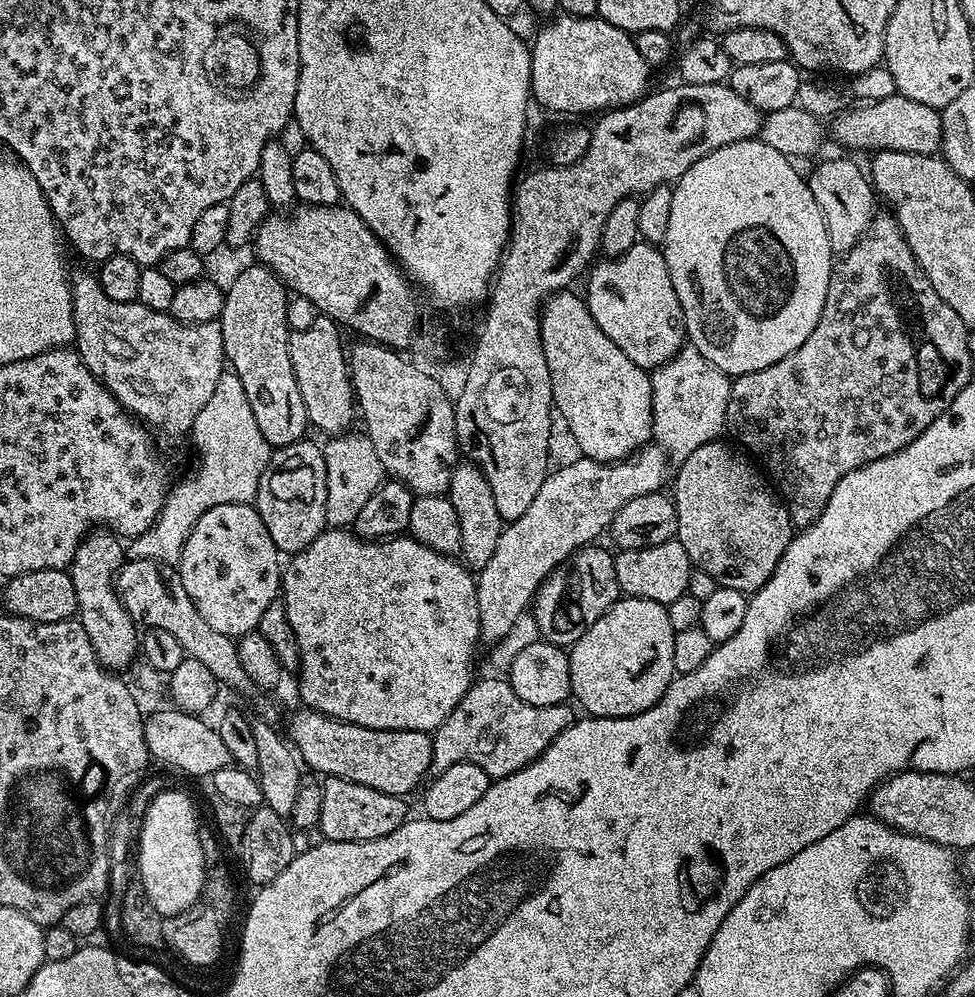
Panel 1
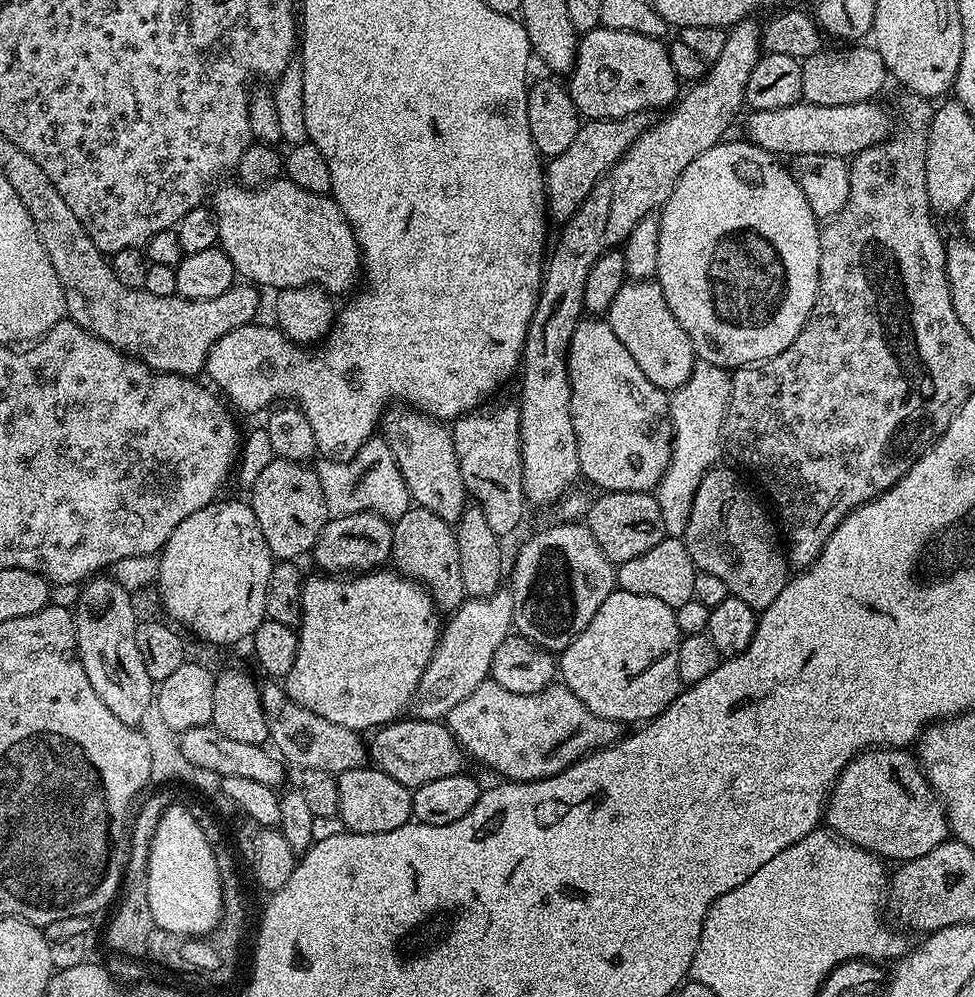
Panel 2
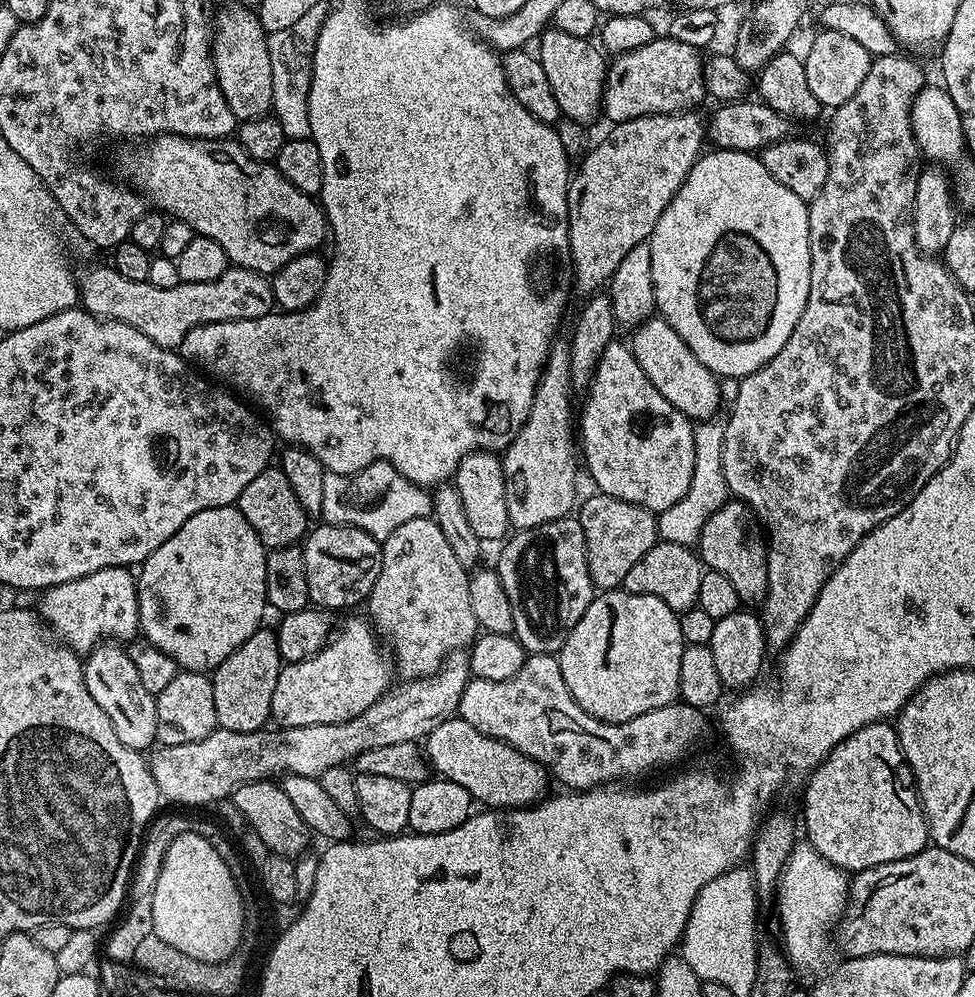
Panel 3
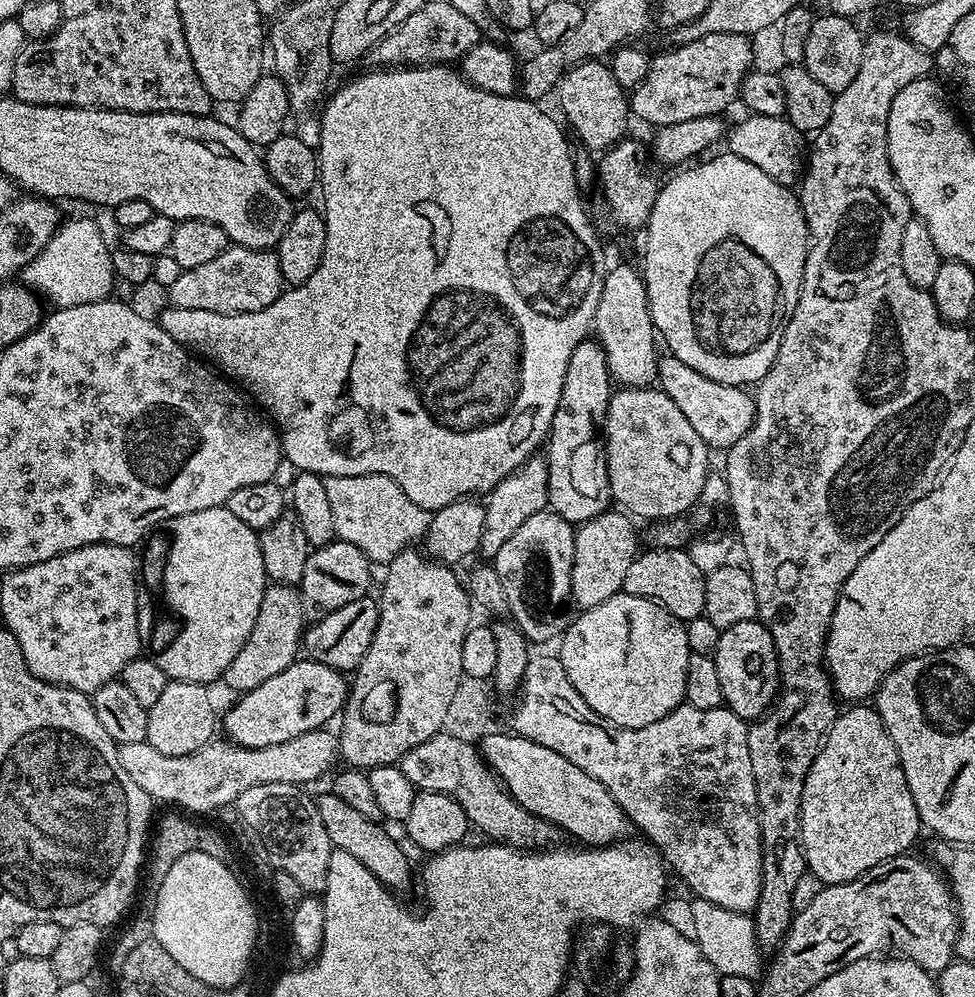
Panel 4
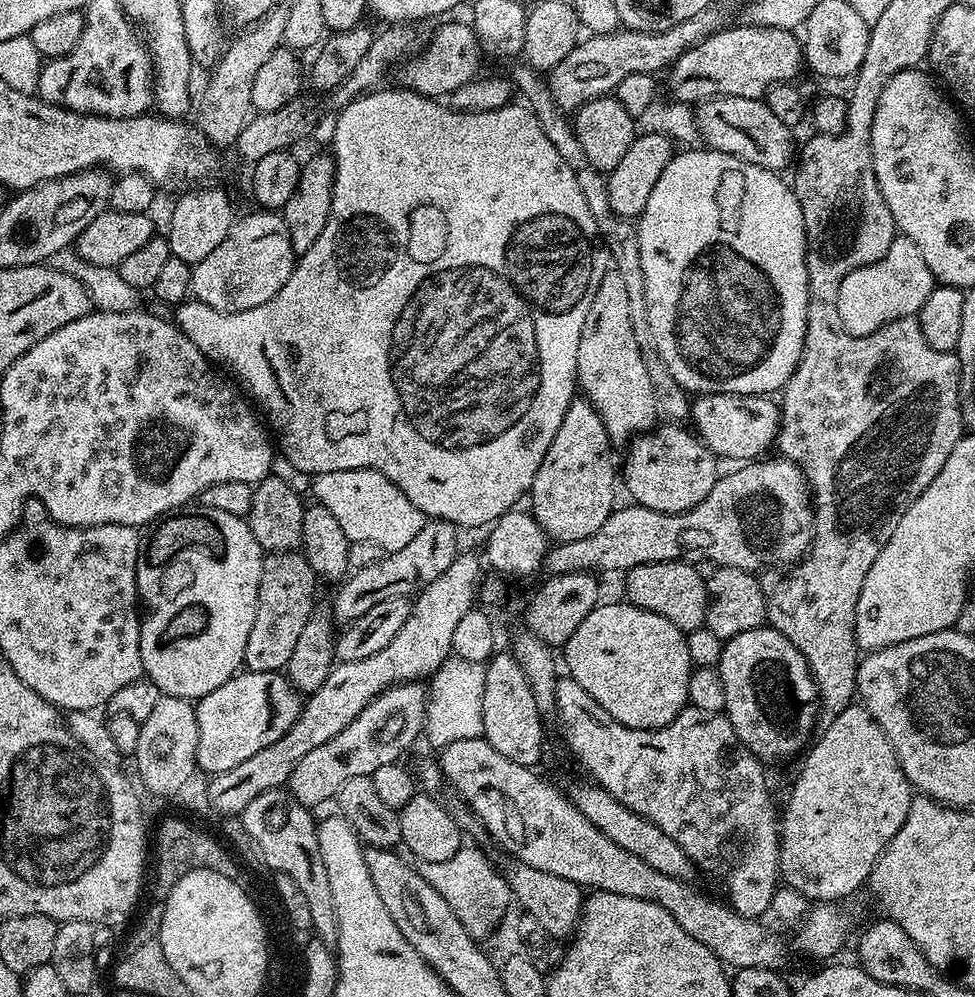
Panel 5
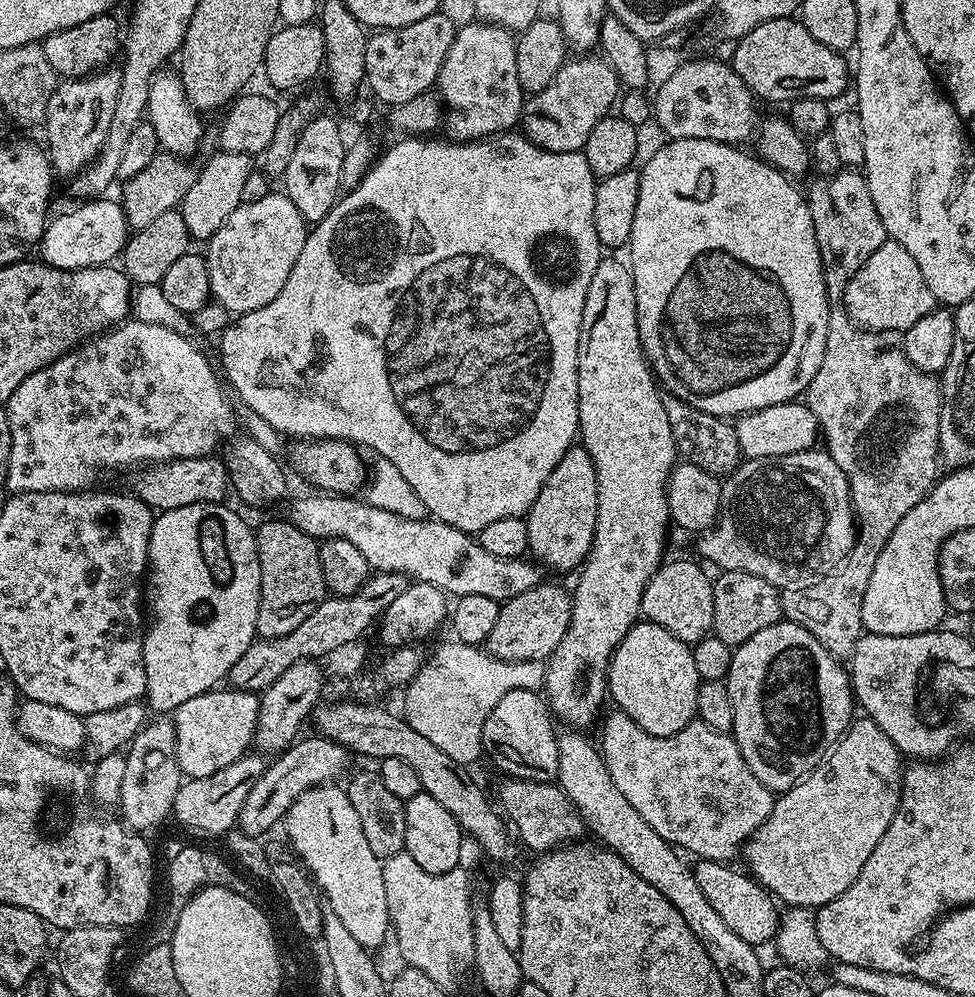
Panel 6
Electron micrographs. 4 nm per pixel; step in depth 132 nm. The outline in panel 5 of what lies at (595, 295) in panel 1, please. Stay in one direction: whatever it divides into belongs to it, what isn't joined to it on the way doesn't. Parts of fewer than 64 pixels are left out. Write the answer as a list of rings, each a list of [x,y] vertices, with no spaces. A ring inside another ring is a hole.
[[[705,392],[697,395],[695,399],[691,401],[690,420],[696,423],[696,425],[694,425],[695,431],[698,433],[700,439],[703,440],[704,445],[708,447],[716,457],[724,459],[725,456],[728,460],[736,460],[732,462],[751,462],[757,458],[763,457],[765,453],[767,453],[764,451],[766,451],[768,447],[771,449],[773,445],[775,445],[776,435],[780,432],[780,406],[771,395],[751,396],[750,394],[714,394],[713,392]]]

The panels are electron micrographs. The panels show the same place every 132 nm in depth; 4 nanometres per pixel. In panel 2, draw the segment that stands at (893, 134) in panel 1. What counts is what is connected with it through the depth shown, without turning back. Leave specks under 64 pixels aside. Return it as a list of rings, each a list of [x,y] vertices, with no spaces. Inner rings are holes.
[[[801,102],[778,110],[752,110],[748,116],[747,143],[756,144],[777,158],[795,158],[802,154],[830,154],[851,158],[880,143],[889,135],[888,112],[876,102],[846,106],[818,106]]]

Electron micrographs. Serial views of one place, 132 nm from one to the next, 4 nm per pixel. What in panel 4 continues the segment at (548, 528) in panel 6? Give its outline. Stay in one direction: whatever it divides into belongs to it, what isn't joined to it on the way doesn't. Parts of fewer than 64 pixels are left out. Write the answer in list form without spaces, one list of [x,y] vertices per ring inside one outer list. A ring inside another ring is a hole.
[[[586,338],[574,346],[570,366],[566,366],[566,382],[562,382],[562,398],[554,410],[552,428],[546,441],[548,462],[548,508],[573,526],[609,511],[613,503],[608,467],[604,457],[604,441],[598,431],[598,421],[608,412],[608,403],[614,391],[613,381],[600,343]]]

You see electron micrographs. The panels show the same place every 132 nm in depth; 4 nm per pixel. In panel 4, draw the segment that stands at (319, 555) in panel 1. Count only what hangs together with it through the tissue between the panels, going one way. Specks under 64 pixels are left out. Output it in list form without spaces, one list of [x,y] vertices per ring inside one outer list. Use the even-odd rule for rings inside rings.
[[[307,658],[297,659],[282,674],[274,674],[262,686],[254,686],[254,690],[243,693],[240,700],[228,713],[222,716],[222,732],[234,744],[243,748],[261,748],[262,746],[278,746],[278,742],[290,742],[290,738],[298,738],[298,734],[315,732],[323,729],[327,720],[335,721],[343,713],[344,702],[348,698],[350,684],[335,668],[327,668]]]

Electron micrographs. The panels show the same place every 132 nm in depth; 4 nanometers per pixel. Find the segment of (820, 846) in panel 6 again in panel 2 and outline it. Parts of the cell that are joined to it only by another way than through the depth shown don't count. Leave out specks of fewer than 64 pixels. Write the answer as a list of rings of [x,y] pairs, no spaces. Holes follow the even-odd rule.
[[[869,748],[858,753],[851,762],[840,771],[840,775],[836,777],[835,784],[832,785],[831,792],[828,793],[828,802],[826,805],[826,824],[829,829],[839,839],[847,840],[849,844],[853,844],[855,848],[861,848],[867,852],[874,853],[875,856],[883,858],[885,861],[903,862],[913,860],[914,858],[922,858],[922,854],[930,854],[930,850],[934,850],[934,846],[941,844],[943,840],[949,839],[950,829],[948,826],[948,814],[944,811],[944,806],[940,802],[936,791],[928,785],[928,780],[924,776],[924,771],[920,768],[919,759],[915,755],[911,756],[911,751],[903,748]]]

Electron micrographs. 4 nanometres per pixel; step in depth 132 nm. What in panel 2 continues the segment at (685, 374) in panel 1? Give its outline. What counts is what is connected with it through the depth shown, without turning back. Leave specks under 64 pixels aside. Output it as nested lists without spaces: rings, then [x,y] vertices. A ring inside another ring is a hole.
[[[699,359],[687,382],[675,389],[669,397],[672,422],[671,460],[659,480],[659,486],[654,490],[664,533],[669,537],[683,537],[693,508],[694,494],[709,469],[721,461],[719,458],[724,452],[723,427],[731,385],[731,375],[727,369]]]

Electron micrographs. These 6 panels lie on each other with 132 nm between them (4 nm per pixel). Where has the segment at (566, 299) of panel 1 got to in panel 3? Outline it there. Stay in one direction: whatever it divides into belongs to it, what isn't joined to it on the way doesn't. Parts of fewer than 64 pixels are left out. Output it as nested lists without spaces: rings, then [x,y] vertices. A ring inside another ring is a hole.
[[[613,342],[602,350],[602,358],[598,358],[598,366],[588,383],[586,395],[584,409],[578,412],[578,444],[582,449],[583,467],[584,464],[588,467],[596,488],[622,502],[637,504],[657,514],[678,503],[690,489],[694,473],[694,424],[677,408],[670,406],[662,394],[658,394],[654,382],[646,378],[642,366],[638,366],[638,358],[634,358],[627,343]]]

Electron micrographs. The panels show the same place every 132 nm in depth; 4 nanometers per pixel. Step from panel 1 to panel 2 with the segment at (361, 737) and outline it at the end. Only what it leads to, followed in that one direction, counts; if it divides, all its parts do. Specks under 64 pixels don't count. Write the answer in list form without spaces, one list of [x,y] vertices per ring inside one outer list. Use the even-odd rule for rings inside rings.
[[[399,718],[375,729],[373,736],[376,737],[370,740],[370,756],[375,767],[381,768],[390,774],[390,778],[394,778],[394,782],[402,782],[402,786],[407,788],[415,790],[434,778],[450,778],[450,774],[465,771],[465,749],[454,738],[447,723]]]

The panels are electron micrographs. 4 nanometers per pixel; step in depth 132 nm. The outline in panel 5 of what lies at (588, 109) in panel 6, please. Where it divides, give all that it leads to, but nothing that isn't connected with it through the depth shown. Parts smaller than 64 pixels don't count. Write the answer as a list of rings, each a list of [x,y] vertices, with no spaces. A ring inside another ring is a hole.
[[[720,2],[706,6],[694,18],[686,18],[686,22],[678,22],[678,26],[670,26],[665,32],[634,32],[631,30],[617,30],[601,35],[585,35],[579,44],[547,73],[548,86],[553,92],[554,102],[563,110],[581,108],[599,96],[611,96],[615,93],[618,82],[635,72],[660,71],[673,65],[686,49],[693,43],[719,29],[725,23],[724,15],[728,8]]]

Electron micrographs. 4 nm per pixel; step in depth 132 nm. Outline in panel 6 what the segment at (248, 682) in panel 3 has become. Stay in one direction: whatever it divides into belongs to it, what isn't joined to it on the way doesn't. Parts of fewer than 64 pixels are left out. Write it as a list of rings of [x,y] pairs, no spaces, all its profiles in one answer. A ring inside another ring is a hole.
[[[284,518],[266,521],[255,529],[255,534],[260,563],[260,613],[256,631],[263,639],[273,640],[297,629],[302,618],[325,599],[320,544]]]

